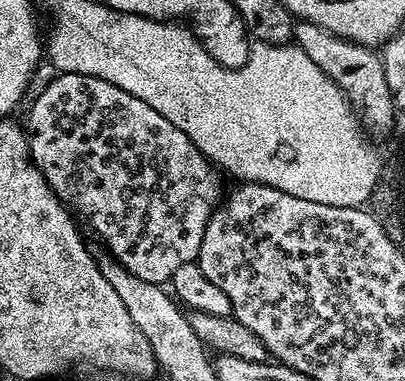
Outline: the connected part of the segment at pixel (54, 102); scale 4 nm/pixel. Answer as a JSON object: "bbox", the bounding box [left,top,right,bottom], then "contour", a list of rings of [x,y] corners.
{"bbox":[27,72,223,285],"contour":[[[63,72],[54,77],[54,80],[34,98],[33,105],[29,108],[27,135],[29,137],[29,156],[33,159],[33,165],[43,174],[43,178],[62,204],[72,209],[76,219],[86,229],[88,229],[87,227],[93,228],[94,234],[105,243],[102,245],[118,262],[127,266],[127,270],[131,270],[131,274],[135,274],[135,278],[143,278],[143,282],[152,284],[168,285],[173,279],[175,270],[179,270],[179,266],[187,266],[196,261],[199,246],[203,242],[203,234],[207,230],[207,222],[223,199],[220,180],[222,177],[219,175],[218,169],[197,149],[195,142],[191,142],[191,138],[187,138],[187,134],[183,134],[183,130],[179,130],[179,126],[167,122],[167,118],[163,118],[163,114],[159,114],[159,110],[151,110],[151,106],[147,106],[147,102],[135,98],[135,94],[127,94],[127,90],[119,90],[119,86],[111,86],[111,82],[103,82],[103,78],[98,76]]]}

